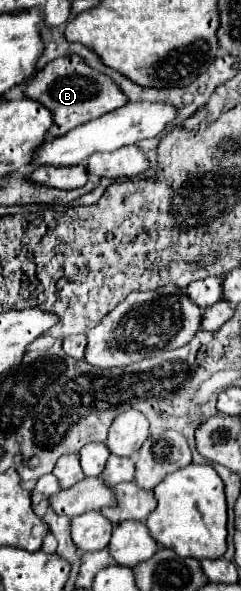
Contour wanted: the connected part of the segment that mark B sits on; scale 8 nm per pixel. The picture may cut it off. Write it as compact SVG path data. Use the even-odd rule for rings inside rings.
M68 55L68 57L60 57L60 59L50 61L26 85L24 97L42 103L52 113L54 125L52 125L52 129L48 129L50 131L48 139L60 137L60 135L68 133L70 129L74 129L74 127L78 127L82 123L98 119L98 117L106 115L106 113L126 105L126 101L128 101L126 95L116 87L116 83L108 75L102 75L102 73L90 69L76 55Z

